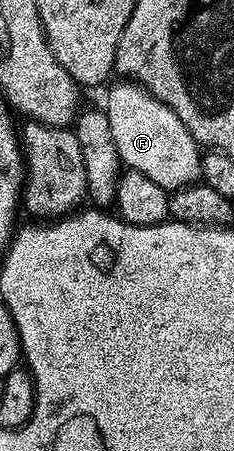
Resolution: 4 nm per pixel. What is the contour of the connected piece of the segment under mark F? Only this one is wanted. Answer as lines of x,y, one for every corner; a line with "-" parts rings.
117,82
109,92
109,97
103,103
103,110
107,114
107,122
111,122
111,138
115,138
115,146
119,150
119,158
126,169
143,174
151,178
161,188
176,190
185,188
189,184
196,184
201,180
202,149
187,126
179,122
179,114
171,110
163,102
159,102
151,93
133,82

